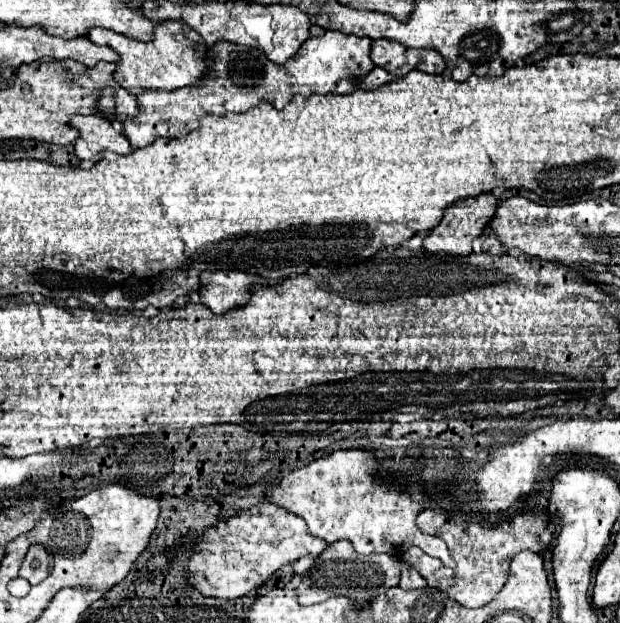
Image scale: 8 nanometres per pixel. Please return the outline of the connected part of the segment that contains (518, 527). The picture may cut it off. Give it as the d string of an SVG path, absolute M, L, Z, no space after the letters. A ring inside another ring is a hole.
M425 509L423 513L419 513L417 525L425 533L441 537L447 543L451 557L455 559L457 565L455 565L455 569L447 569L447 567L443 567L443 563L439 559L425 555L419 547L407 549L405 561L421 577L427 579L429 587L441 589L447 597L461 603L463 607L483 607L483 605L487 605L507 583L511 559L523 549L531 549L531 551L537 551L537 553L547 549L549 543L553 541L553 533L555 533L555 523L545 521L543 517L539 517L535 513L521 513L515 519L505 521L501 525L483 527L483 525L477 525L477 523L455 523L445 511Z

